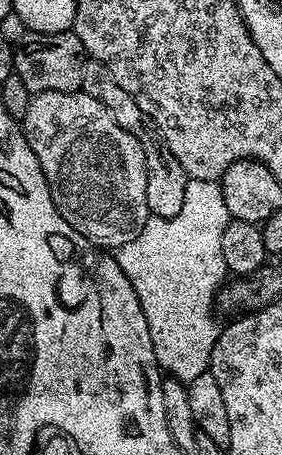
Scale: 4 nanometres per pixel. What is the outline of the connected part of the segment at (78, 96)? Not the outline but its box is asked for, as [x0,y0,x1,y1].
[21,91,149,251]

